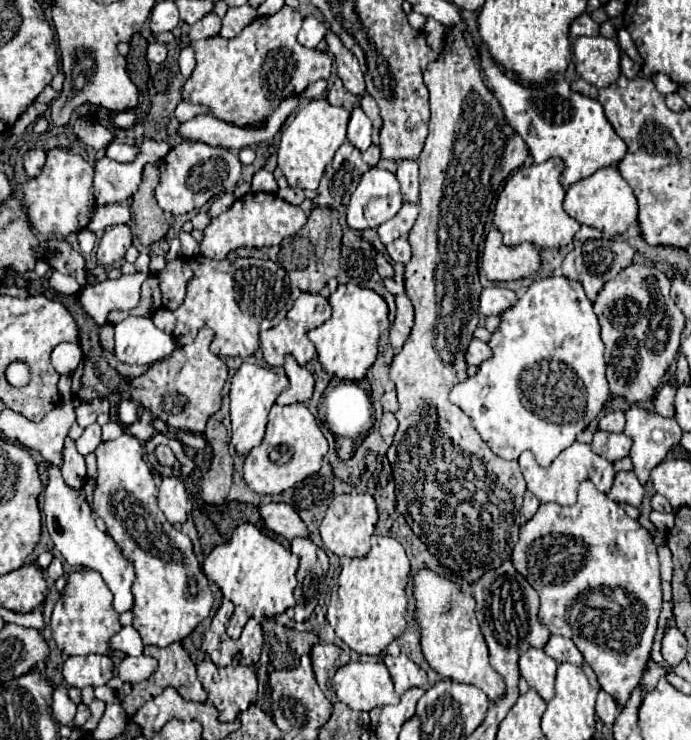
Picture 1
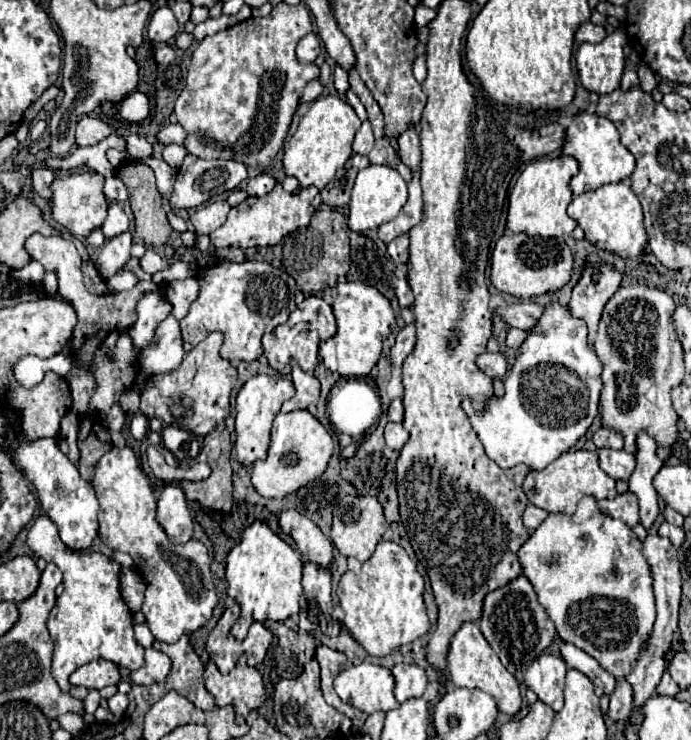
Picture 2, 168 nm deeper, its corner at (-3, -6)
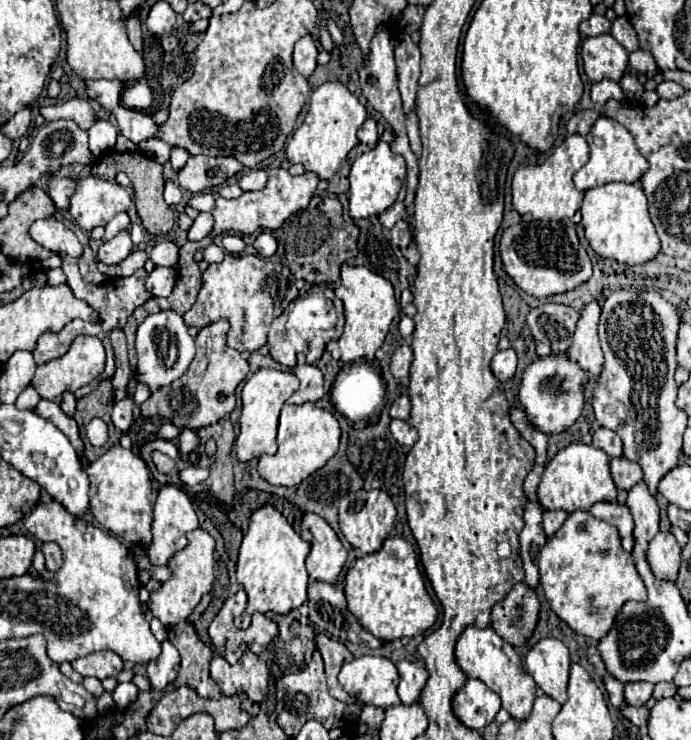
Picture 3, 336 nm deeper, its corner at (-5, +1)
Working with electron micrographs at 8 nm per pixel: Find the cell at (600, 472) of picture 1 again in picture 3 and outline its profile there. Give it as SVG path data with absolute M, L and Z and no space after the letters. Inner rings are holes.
M581 442L559 450L557 456L545 466L537 494L539 494L539 502L547 510L567 510L567 512L585 510L587 512L595 502L615 502L617 488L609 472L609 456L605 456L605 452L601 452L599 448L593 448Z

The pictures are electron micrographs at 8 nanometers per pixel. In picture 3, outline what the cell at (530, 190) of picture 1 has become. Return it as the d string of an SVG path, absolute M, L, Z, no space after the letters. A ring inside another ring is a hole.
M571 134L557 146L543 164L521 166L513 176L513 208L531 214L535 220L571 218L581 206L581 192L573 184L573 174L589 160L589 146L581 134Z

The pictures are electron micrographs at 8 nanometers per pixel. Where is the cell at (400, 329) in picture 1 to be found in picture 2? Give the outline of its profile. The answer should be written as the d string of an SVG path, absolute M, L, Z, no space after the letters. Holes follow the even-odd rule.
M409 323L409 325L405 325L405 327L399 331L397 341L395 341L395 345L391 347L391 355L389 355L389 357L391 357L391 363L393 363L395 367L401 367L403 359L413 351L415 341L417 341L417 337L415 337L415 323Z

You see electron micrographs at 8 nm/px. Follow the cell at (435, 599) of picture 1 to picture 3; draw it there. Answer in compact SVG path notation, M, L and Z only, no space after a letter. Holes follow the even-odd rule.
M469 626L457 640L455 656L457 656L457 664L467 674L467 678L483 680L489 688L493 688L493 692L497 692L501 696L501 706L511 714L511 718L515 718L515 720L529 718L533 702L535 702L535 694L537 694L537 684L523 670L521 658L515 652L515 648L509 642L505 642L501 636L497 636L497 632L493 632L493 628L481 630L481 628Z

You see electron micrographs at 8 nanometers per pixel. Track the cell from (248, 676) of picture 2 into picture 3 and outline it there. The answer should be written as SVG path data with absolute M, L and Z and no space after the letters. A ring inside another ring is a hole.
M245 649L235 665L215 654L211 660L211 676L222 694L245 693L251 702L261 702L268 693L270 670L258 655Z

